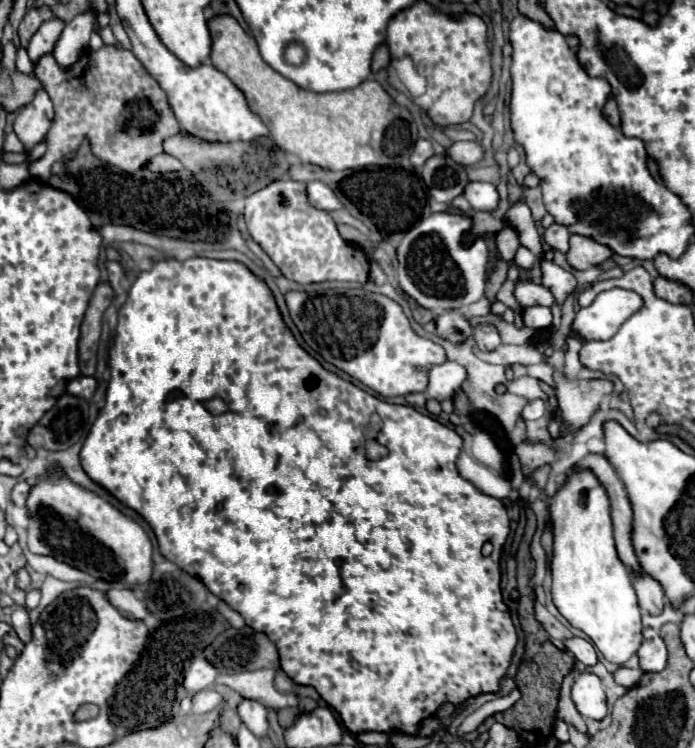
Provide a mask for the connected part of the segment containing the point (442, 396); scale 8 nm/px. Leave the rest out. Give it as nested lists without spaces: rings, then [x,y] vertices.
[[[444,362],[440,366],[434,366],[428,378],[430,378],[430,384],[426,390],[428,398],[434,398],[438,402],[452,400],[462,390],[466,370],[456,362]]]

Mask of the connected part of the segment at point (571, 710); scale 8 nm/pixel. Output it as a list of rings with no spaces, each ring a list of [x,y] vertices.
[[[564,684],[562,690],[560,690],[560,702],[558,702],[558,712],[556,712],[556,716],[558,716],[560,720],[564,720],[566,724],[574,726],[578,732],[586,732],[586,722],[584,722],[584,718],[580,716],[580,712],[576,710],[576,706],[574,706],[574,702],[572,702],[572,698],[570,698],[570,690],[568,690],[566,684]]]

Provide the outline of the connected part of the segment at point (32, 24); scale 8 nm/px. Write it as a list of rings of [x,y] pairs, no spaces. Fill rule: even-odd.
[[[42,6],[42,8],[30,8],[30,10],[26,12],[26,16],[22,18],[20,28],[18,28],[18,36],[20,36],[20,42],[22,42],[24,48],[28,46],[30,38],[32,38],[34,32],[40,28],[40,24],[46,22],[46,20],[50,20],[50,18],[54,18],[54,14],[50,12],[48,6]]]

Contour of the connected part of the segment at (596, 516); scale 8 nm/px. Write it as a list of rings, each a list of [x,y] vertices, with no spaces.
[[[580,470],[568,474],[566,482],[558,488],[550,504],[550,518],[554,526],[554,558],[552,558],[552,602],[558,612],[570,622],[572,628],[582,630],[602,656],[622,666],[628,662],[642,644],[642,622],[640,608],[636,602],[636,592],[632,586],[632,576],[628,568],[620,562],[612,536],[610,520],[610,500],[598,478],[590,470]]]

